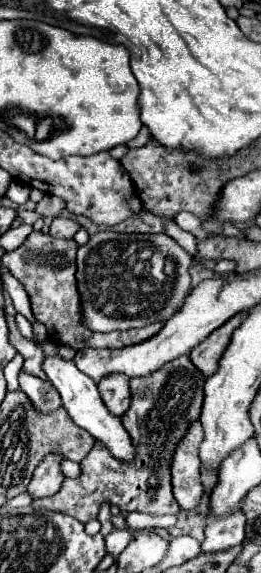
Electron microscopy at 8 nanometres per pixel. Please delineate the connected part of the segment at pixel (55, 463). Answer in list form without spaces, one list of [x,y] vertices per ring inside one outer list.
[[[49,453],[41,459],[41,463],[37,465],[33,479],[29,483],[29,493],[35,499],[41,497],[51,497],[61,489],[63,483],[63,473],[61,473],[61,461],[65,457],[61,453]]]

